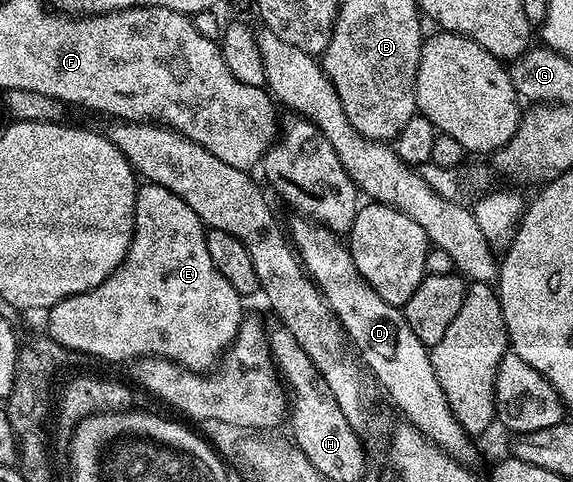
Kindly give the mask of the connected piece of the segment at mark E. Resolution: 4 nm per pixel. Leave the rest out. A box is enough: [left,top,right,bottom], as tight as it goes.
[46,182,244,373]

